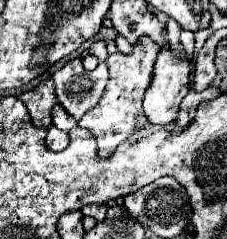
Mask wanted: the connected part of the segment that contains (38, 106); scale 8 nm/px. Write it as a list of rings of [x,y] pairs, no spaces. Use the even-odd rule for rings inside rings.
[[[45,80],[39,86],[35,86],[33,90],[19,94],[17,98],[27,106],[31,122],[37,128],[49,128],[51,126],[51,108],[57,102],[53,80]]]

